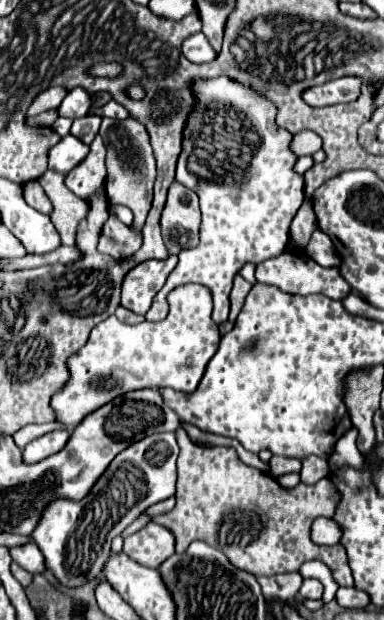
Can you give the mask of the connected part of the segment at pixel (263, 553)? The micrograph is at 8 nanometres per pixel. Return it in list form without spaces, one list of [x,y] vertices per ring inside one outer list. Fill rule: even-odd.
[[[179,428],[175,432],[175,436],[181,446],[181,454],[177,460],[177,472],[179,472],[177,492],[175,492],[177,504],[171,512],[157,516],[155,522],[163,524],[165,528],[169,528],[175,534],[177,552],[185,552],[193,540],[201,540],[201,542],[207,542],[209,546],[221,550],[235,568],[245,570],[253,576],[273,576],[273,574],[281,574],[281,572],[293,572],[293,570],[299,570],[299,566],[307,560],[321,560],[333,570],[333,576],[339,586],[353,586],[353,576],[351,576],[351,568],[347,564],[345,548],[341,544],[317,546],[311,540],[313,520],[317,516],[333,516],[337,510],[337,504],[341,500],[341,494],[335,488],[331,476],[321,478],[317,484],[299,482],[295,488],[283,488],[271,474],[243,464],[237,458],[237,452],[233,448],[193,444],[183,428]],[[255,508],[261,510],[261,514],[265,514],[265,530],[257,530],[257,526],[263,526],[263,524],[257,524]]]

